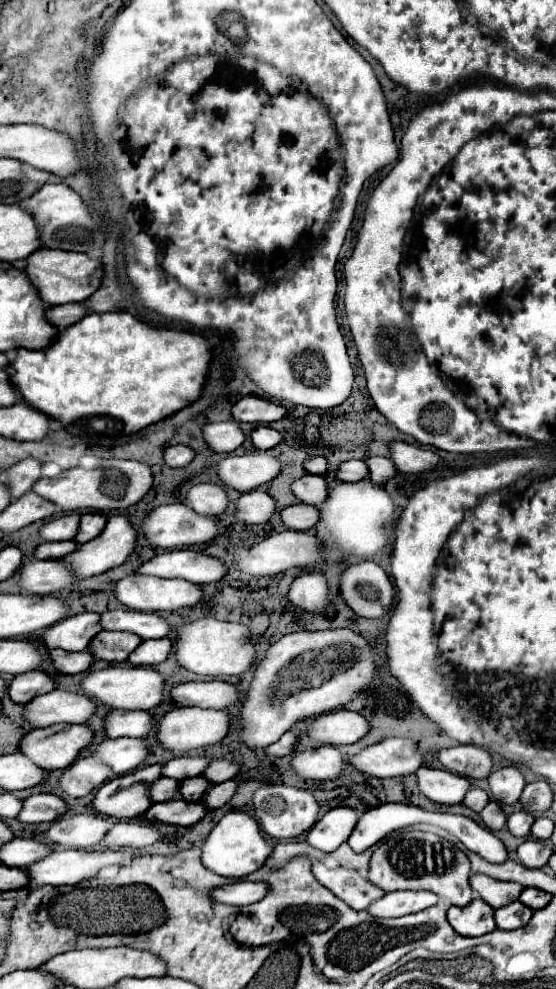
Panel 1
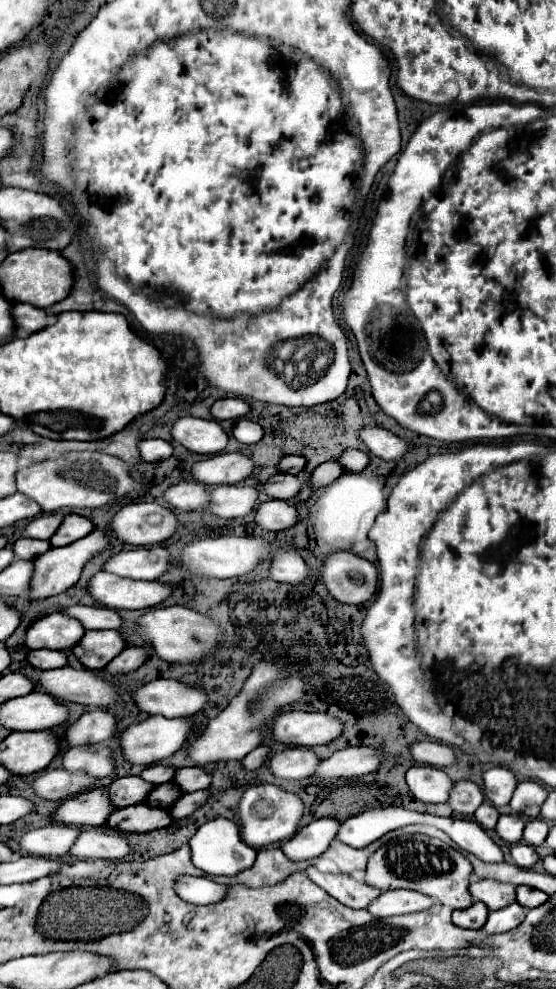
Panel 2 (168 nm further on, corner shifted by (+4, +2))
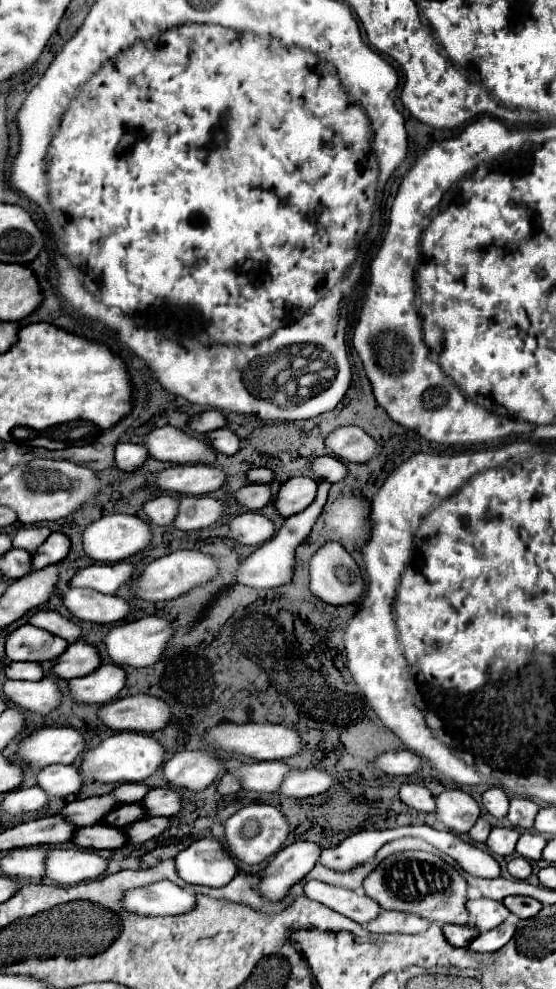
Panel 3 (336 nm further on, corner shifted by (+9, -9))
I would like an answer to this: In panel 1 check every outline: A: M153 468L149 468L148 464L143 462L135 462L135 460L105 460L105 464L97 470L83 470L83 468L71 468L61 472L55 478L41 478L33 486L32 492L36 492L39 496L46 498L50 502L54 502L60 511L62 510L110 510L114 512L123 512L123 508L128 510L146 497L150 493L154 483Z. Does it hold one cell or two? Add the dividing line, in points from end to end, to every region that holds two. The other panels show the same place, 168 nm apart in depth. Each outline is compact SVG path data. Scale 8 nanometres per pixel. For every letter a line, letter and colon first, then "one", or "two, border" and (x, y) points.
A: one

